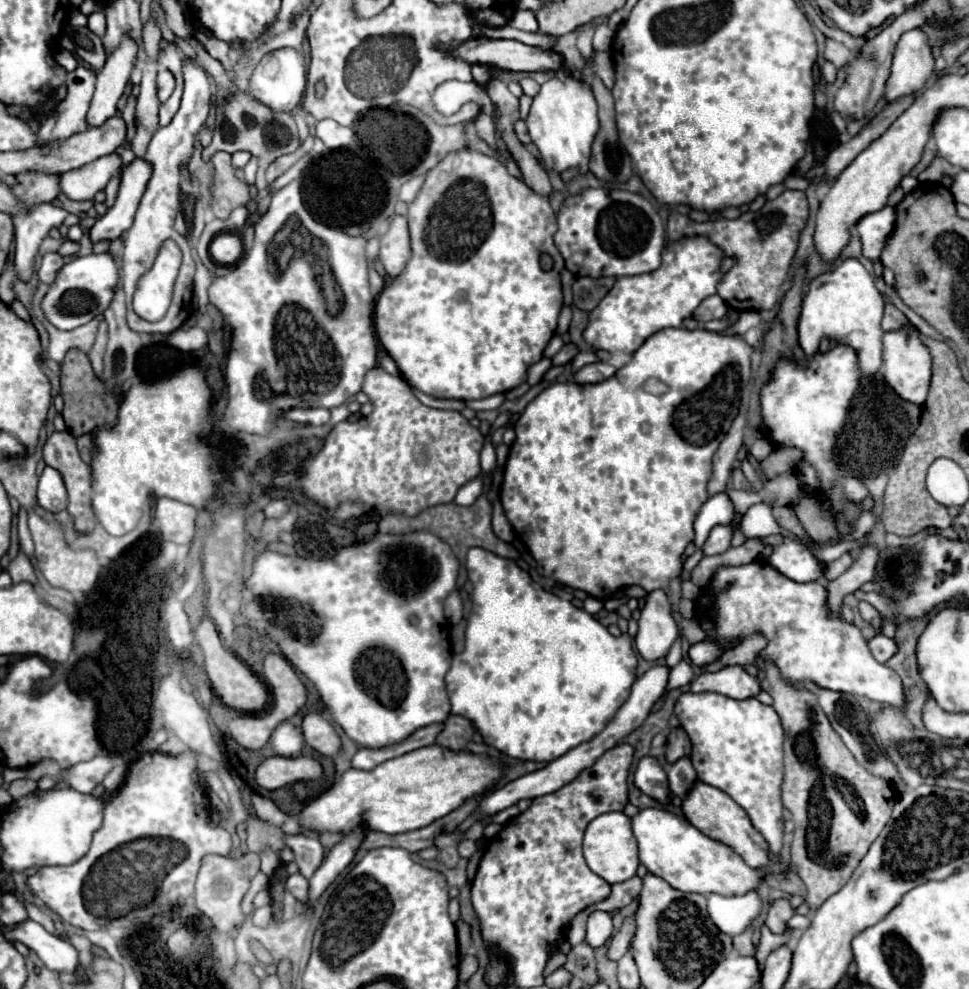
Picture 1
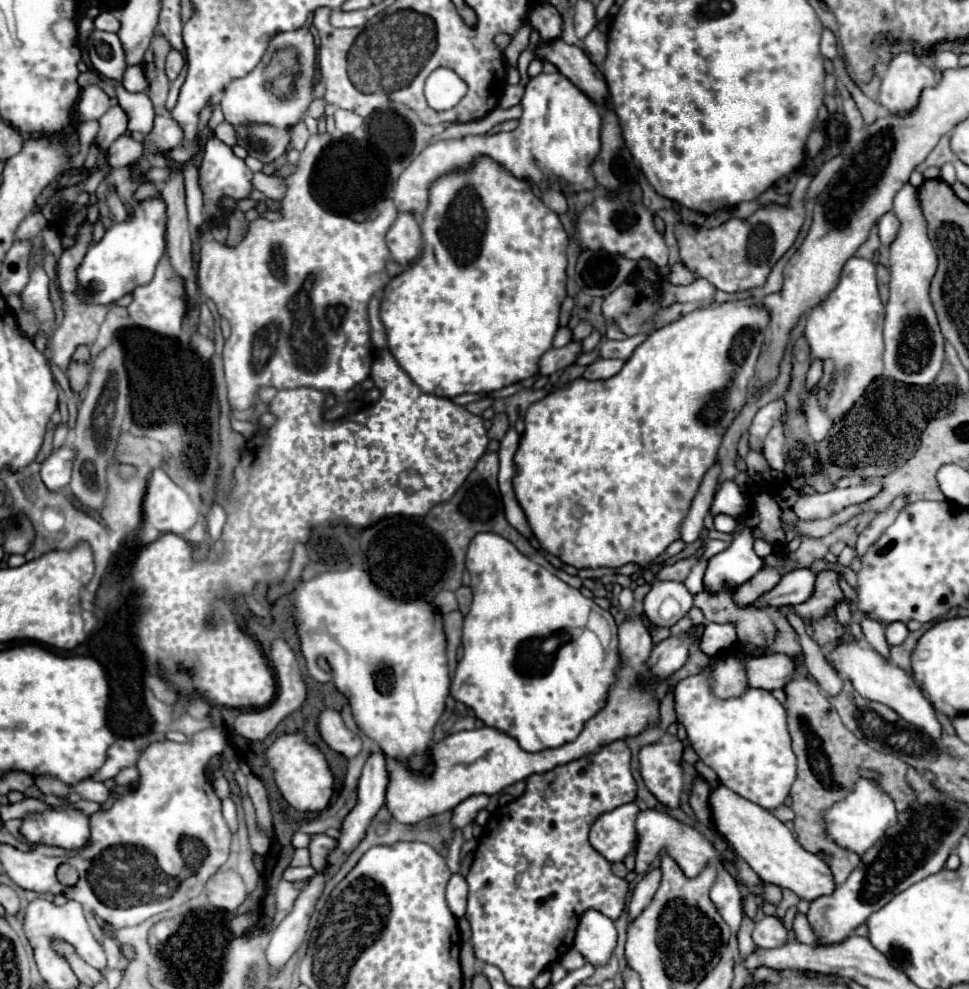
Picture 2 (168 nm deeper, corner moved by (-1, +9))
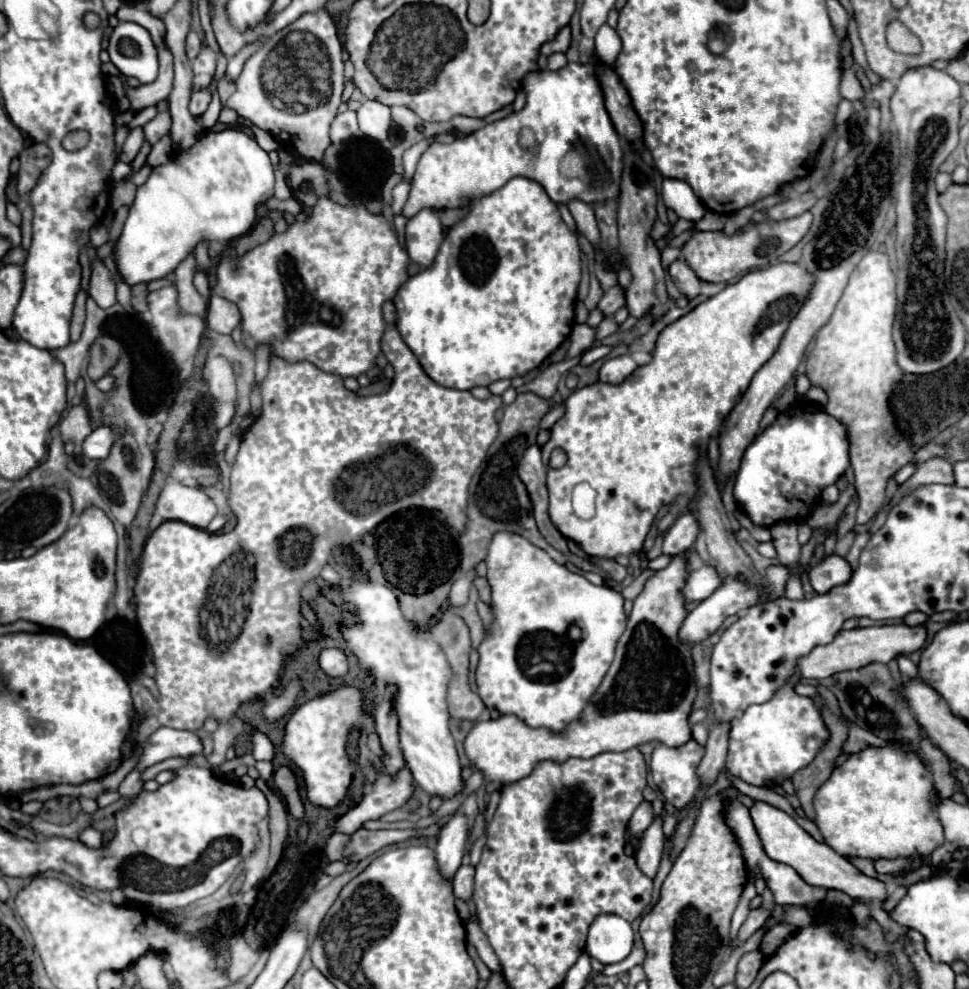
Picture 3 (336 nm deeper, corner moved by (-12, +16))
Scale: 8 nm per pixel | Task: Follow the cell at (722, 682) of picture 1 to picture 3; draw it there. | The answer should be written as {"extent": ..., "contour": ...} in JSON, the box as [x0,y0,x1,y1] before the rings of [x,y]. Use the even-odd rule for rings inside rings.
{"extent":[797,624,927,678],"contour":[[[889,624],[889,626],[879,626],[879,628],[853,628],[853,630],[841,630],[837,632],[835,640],[825,646],[815,646],[809,656],[799,660],[797,672],[803,678],[827,678],[833,672],[841,670],[855,670],[863,668],[871,662],[883,662],[887,664],[895,656],[901,654],[911,654],[923,648],[927,640],[927,628],[921,626],[907,626],[907,624]]]}

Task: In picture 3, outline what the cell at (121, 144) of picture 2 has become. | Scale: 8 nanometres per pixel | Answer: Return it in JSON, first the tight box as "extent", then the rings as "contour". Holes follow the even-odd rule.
{"extent":[143,110,171,144],"contour":[[[169,110],[157,112],[157,116],[143,126],[143,130],[145,130],[145,140],[149,144],[155,144],[161,136],[169,134],[169,130],[171,130],[171,114],[169,114]]]}

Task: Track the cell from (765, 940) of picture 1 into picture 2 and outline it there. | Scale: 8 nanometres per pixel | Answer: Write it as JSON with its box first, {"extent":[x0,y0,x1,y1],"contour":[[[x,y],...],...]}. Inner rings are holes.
{"extent":[708,785,834,901],"contour":[[[718,785],[710,791],[708,807],[716,831],[756,871],[762,883],[792,889],[798,897],[808,901],[822,895],[830,895],[830,891],[834,891],[834,881],[826,863],[818,855],[804,851],[800,843],[792,837],[790,829],[784,823],[780,823],[770,811],[740,797],[724,785]]]}

